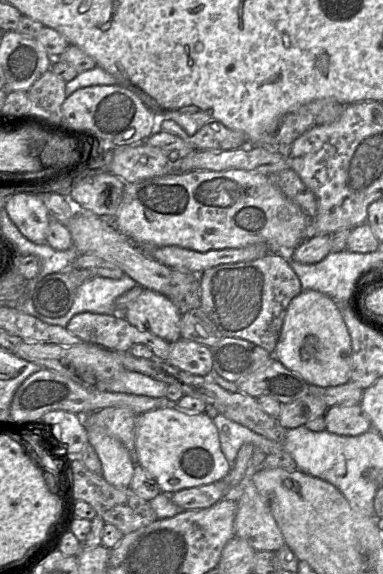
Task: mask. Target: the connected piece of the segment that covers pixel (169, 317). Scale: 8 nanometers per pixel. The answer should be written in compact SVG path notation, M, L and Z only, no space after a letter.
M143 289L121 314L140 331L147 331L168 343L181 339L181 313L172 301L155 291Z

